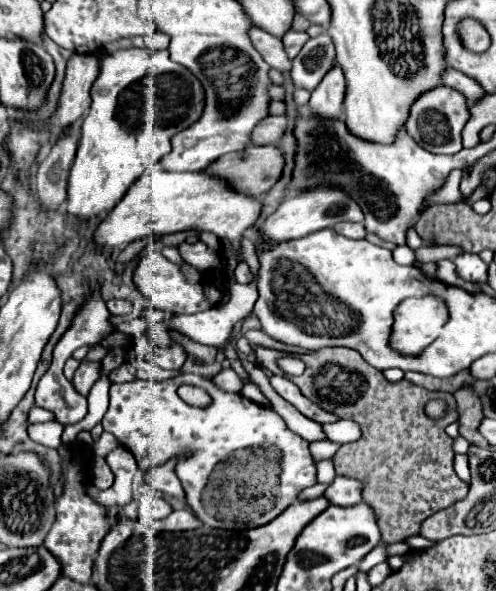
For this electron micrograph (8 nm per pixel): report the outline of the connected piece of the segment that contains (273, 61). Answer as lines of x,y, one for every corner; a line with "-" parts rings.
252,26
248,34
250,34
250,40
252,40
254,48
262,54
262,58
264,58
272,68
276,68
276,70
280,70
280,72
288,72
288,70
290,70
292,62
288,60
280,38
272,36
272,34
256,28
256,26

